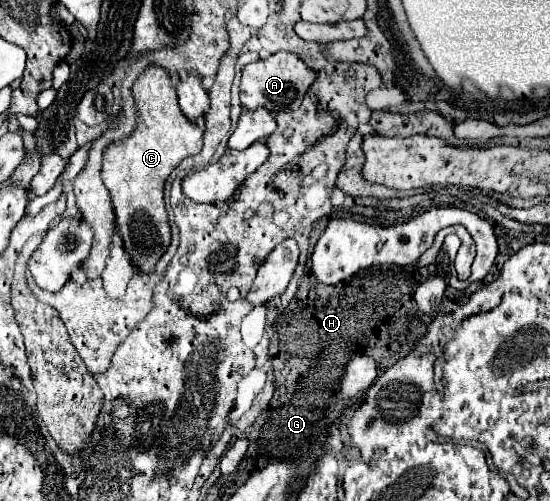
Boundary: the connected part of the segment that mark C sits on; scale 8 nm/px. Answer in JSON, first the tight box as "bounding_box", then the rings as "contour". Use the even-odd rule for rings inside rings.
{"bounding_box":[102,64,202,272],"contour":[[[150,64],[136,78],[132,96],[136,106],[136,128],[128,138],[106,146],[102,158],[102,178],[112,196],[116,224],[132,262],[140,270],[152,272],[158,258],[170,244],[170,226],[164,208],[164,182],[186,156],[202,150],[202,128],[182,114],[170,74],[158,64]]]}

